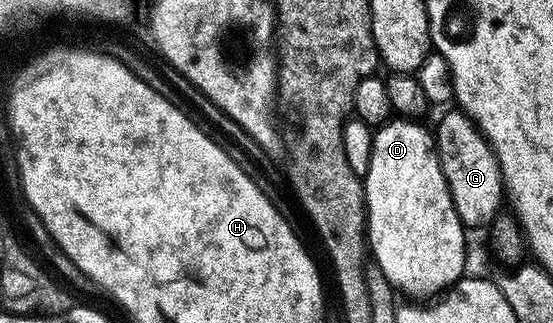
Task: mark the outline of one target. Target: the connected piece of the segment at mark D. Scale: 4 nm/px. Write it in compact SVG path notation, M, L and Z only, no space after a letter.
M392 119L379 126L372 134L370 171L362 179L364 182L364 199L366 202L366 241L370 246L371 260L382 271L382 275L386 275L386 279L392 284L393 289L399 291L401 294L409 293L412 296L409 298L412 299L428 299L420 297L428 297L431 293L436 292L436 294L439 294L441 291L447 290L453 283L459 281L461 277L465 276L464 233L466 233L466 227L458 219L458 211L454 211L450 187L446 183L446 175L442 175L442 167L436 154L436 143L433 134L429 130L427 133L422 126L416 124L420 123L412 119Z

